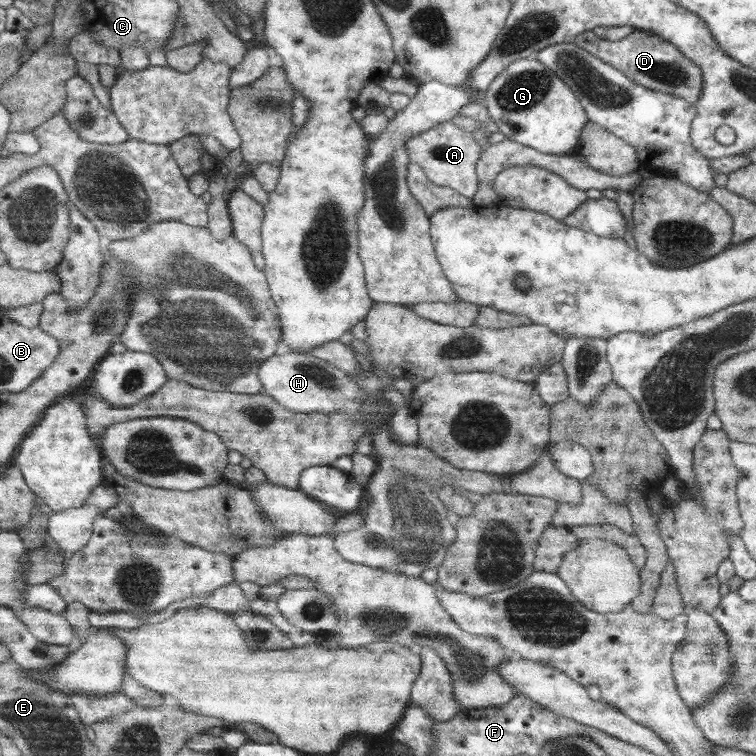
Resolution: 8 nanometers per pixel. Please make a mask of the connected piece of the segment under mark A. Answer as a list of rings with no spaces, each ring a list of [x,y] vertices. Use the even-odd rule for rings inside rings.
[[[452,121],[444,122],[416,138],[410,138],[405,143],[408,159],[416,164],[428,177],[430,182],[438,186],[453,188],[466,198],[473,198],[479,189],[479,180],[476,176],[476,163],[480,159],[483,147],[472,138],[472,133],[455,126]]]

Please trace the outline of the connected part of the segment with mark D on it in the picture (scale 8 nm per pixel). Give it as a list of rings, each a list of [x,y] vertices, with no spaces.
[[[634,29],[634,32],[626,38],[610,41],[607,38],[598,37],[593,31],[586,31],[577,34],[572,42],[612,65],[616,70],[620,70],[636,84],[659,90],[664,94],[672,94],[676,98],[682,98],[684,102],[690,102],[692,106],[700,100],[703,89],[701,70],[676,46],[664,40],[660,34]]]

